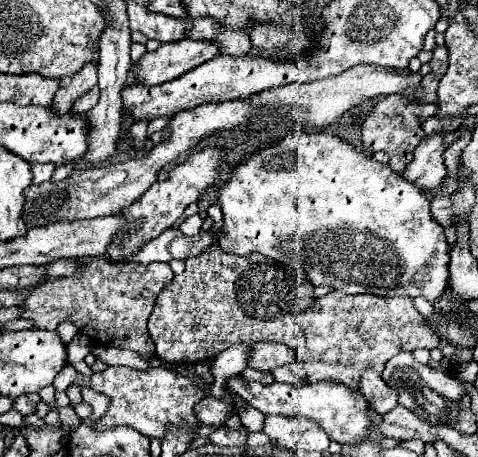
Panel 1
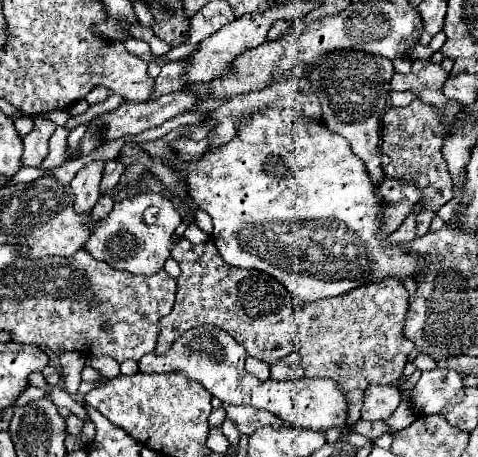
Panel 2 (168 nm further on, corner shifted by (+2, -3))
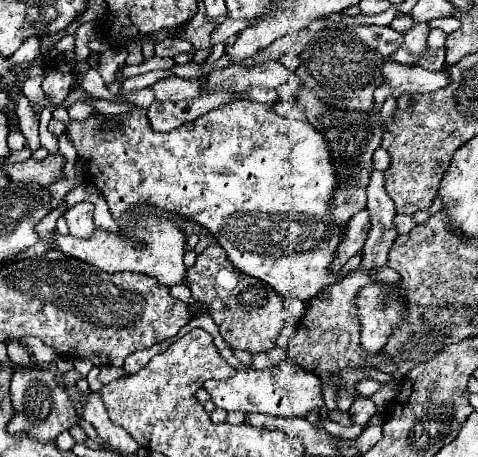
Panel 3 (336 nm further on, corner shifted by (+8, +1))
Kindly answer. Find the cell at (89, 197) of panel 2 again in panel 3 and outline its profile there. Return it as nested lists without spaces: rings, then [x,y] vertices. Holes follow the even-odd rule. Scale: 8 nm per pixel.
[[[80,202],[80,204],[72,206],[72,208],[64,214],[72,236],[78,236],[78,238],[88,238],[88,236],[92,236],[92,230],[94,230],[92,210],[94,210],[92,204]]]

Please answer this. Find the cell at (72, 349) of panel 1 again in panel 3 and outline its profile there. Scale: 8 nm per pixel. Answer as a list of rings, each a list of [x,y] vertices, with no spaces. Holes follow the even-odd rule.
[[[106,366],[106,368],[102,368],[102,372],[100,372],[98,380],[100,380],[102,384],[108,384],[108,382],[112,382],[112,380],[120,378],[120,376],[124,376],[124,370],[122,370],[122,368],[114,368],[114,366]]]

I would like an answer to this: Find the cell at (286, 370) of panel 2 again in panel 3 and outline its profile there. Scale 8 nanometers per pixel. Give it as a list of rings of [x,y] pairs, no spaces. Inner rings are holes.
[[[276,346],[276,348],[268,350],[268,352],[254,354],[252,358],[254,358],[254,368],[266,370],[266,368],[274,368],[274,366],[278,366],[280,362],[284,362],[284,360],[286,360],[286,352],[284,352],[280,346]]]

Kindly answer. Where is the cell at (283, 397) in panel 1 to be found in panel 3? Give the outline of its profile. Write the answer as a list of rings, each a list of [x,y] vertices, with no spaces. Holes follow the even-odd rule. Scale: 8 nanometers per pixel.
[[[206,314],[202,316],[194,316],[188,324],[182,327],[173,338],[162,340],[160,344],[154,344],[150,348],[144,348],[140,352],[134,352],[132,356],[128,356],[124,360],[124,372],[126,374],[134,374],[140,368],[144,368],[152,356],[164,352],[164,348],[168,348],[168,344],[172,344],[178,338],[181,338],[192,328],[204,328],[208,332],[212,332],[214,344],[216,348],[220,348],[220,354],[226,358],[228,364],[232,364],[238,372],[232,378],[226,380],[206,380],[204,388],[208,390],[212,402],[216,404],[216,408],[222,408],[226,412],[262,412],[262,414],[270,414],[270,416],[298,416],[298,418],[306,418],[310,412],[318,412],[324,406],[324,392],[322,392],[322,382],[318,376],[314,376],[312,372],[304,372],[300,366],[292,364],[290,358],[286,358],[284,364],[276,366],[276,368],[268,368],[268,370],[256,370],[256,368],[248,368],[244,364],[240,364],[234,356],[234,348],[220,336],[218,326],[214,324],[214,320]]]

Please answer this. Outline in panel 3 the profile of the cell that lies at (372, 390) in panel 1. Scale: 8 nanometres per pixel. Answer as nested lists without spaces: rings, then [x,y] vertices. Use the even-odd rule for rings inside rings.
[[[360,396],[354,400],[352,408],[350,408],[350,416],[352,416],[352,422],[354,424],[360,424],[360,426],[366,426],[366,422],[376,414],[376,404],[366,398],[366,396]]]

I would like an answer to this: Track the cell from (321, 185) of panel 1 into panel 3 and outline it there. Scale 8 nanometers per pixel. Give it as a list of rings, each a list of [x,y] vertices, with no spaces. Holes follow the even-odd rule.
[[[238,100],[178,126],[178,132],[154,132],[148,124],[146,110],[138,106],[128,112],[124,124],[112,128],[112,132],[94,134],[94,126],[100,124],[104,116],[90,116],[84,122],[72,122],[68,134],[78,156],[90,162],[90,178],[96,180],[116,220],[124,210],[136,204],[154,204],[178,212],[208,228],[240,272],[260,278],[286,298],[308,302],[320,290],[340,280],[342,274],[342,270],[332,270],[336,250],[346,236],[346,226],[334,224],[330,218],[338,176],[324,134],[310,122],[276,114],[272,106],[274,104]]]

